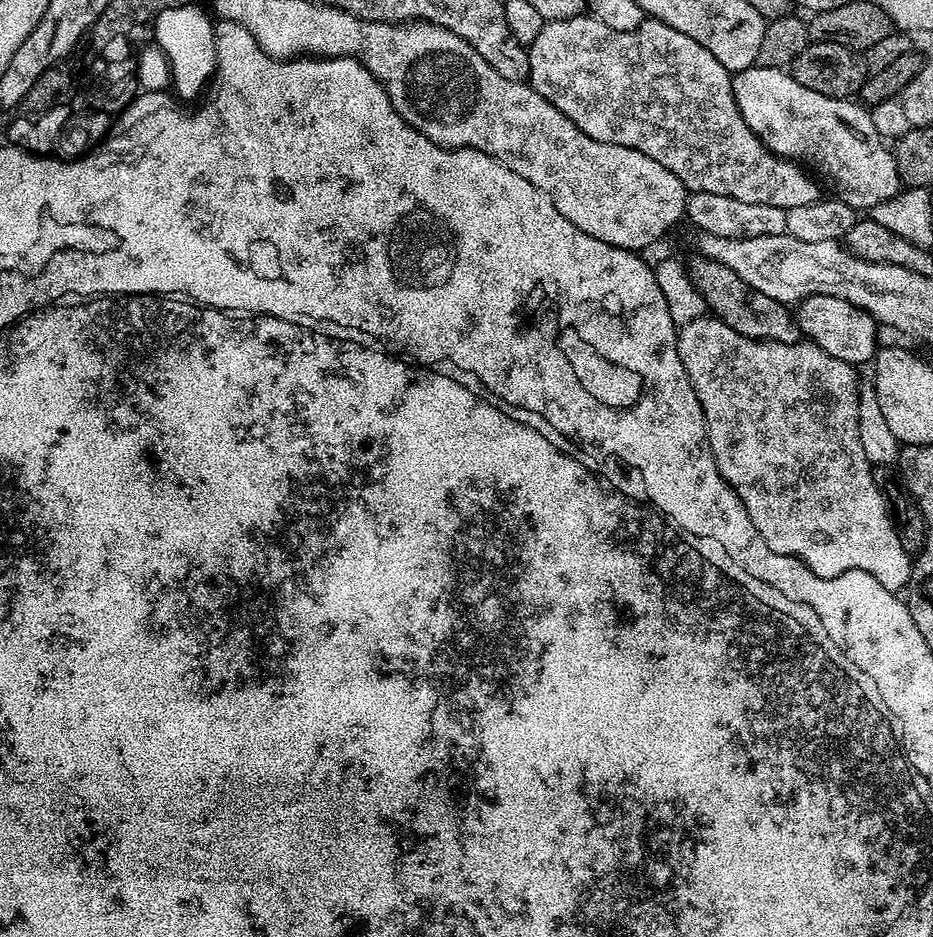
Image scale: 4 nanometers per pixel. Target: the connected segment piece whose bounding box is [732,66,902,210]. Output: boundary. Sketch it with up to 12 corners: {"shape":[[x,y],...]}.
{"shape":[[735,73],[742,118],[775,156],[825,176],[851,208],[901,194],[871,111]]}

